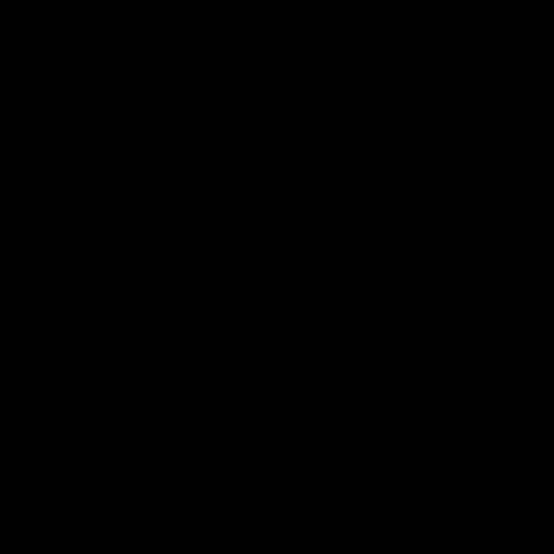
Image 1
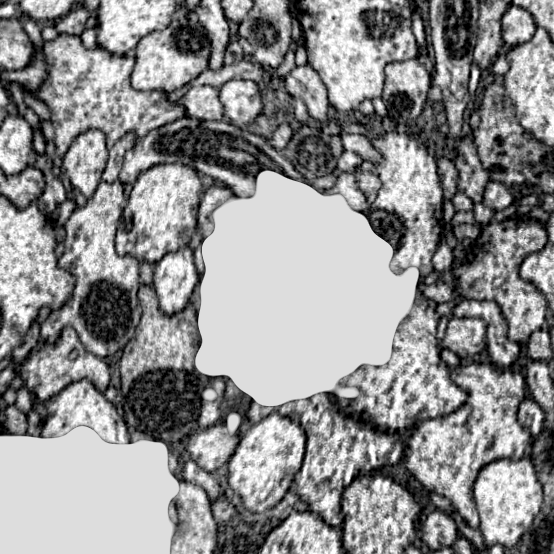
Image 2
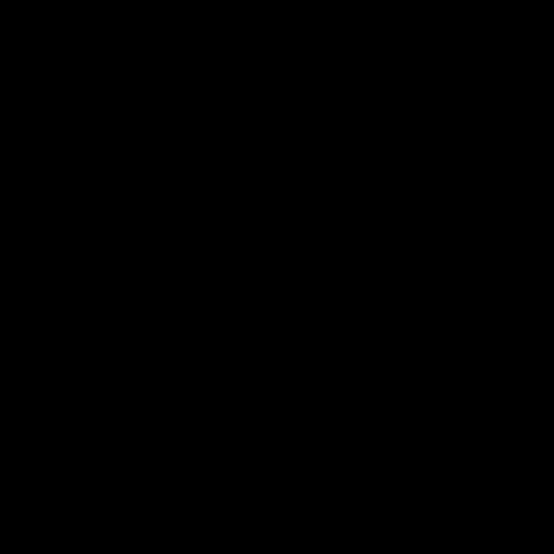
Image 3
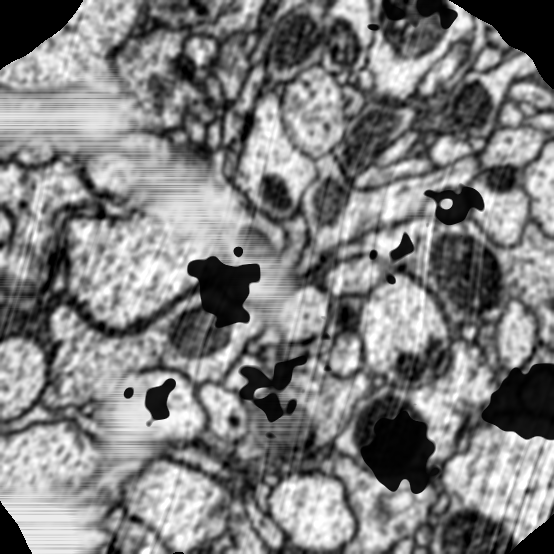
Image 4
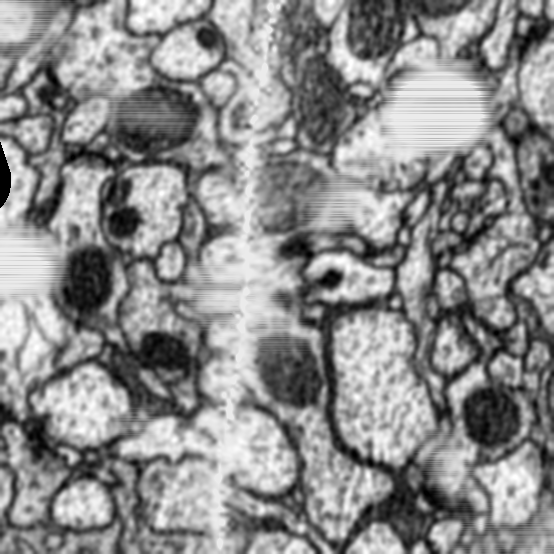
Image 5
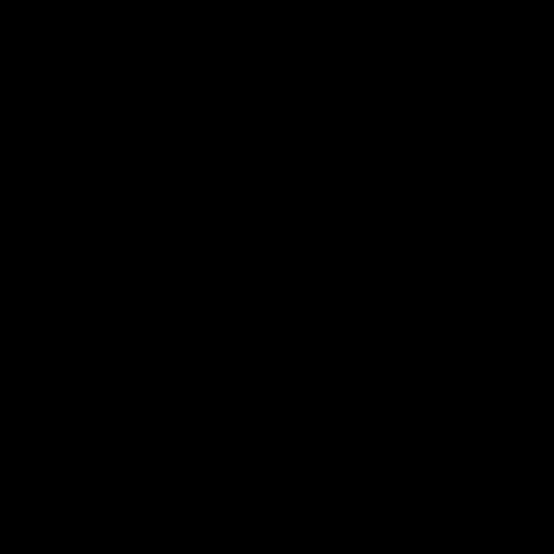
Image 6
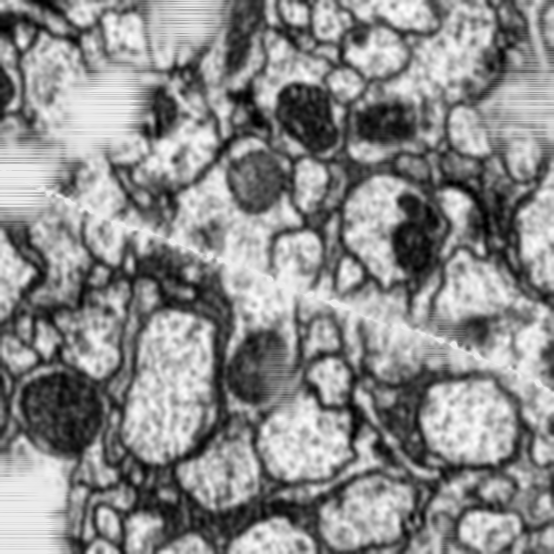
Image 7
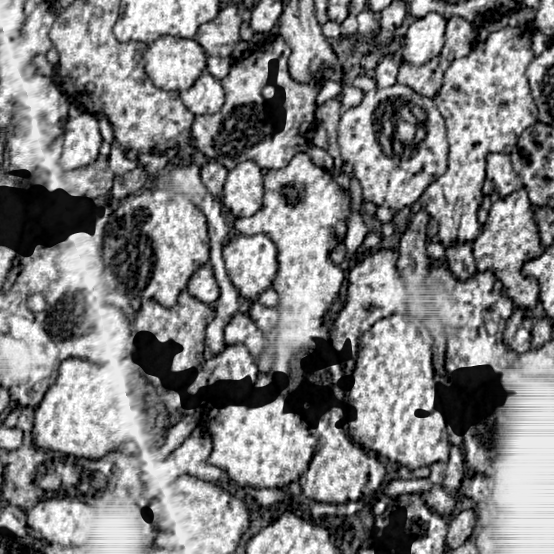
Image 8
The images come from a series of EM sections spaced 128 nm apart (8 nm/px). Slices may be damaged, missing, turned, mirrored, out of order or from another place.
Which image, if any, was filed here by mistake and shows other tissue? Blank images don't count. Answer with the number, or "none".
none

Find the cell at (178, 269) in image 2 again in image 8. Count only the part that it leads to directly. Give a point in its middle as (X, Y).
(202, 284)

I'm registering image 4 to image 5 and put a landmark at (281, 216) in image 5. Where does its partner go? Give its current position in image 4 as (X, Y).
(316, 221)

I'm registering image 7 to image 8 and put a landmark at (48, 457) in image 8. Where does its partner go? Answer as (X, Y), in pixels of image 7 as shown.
(508, 469)

